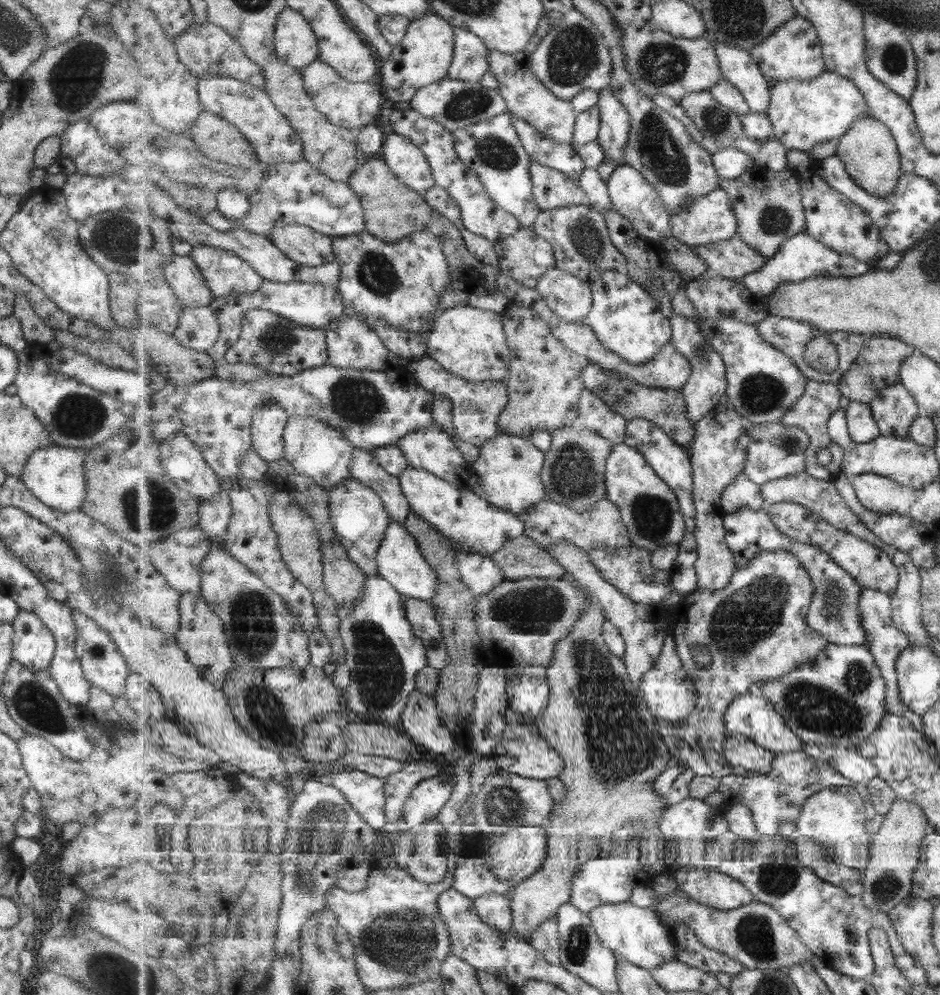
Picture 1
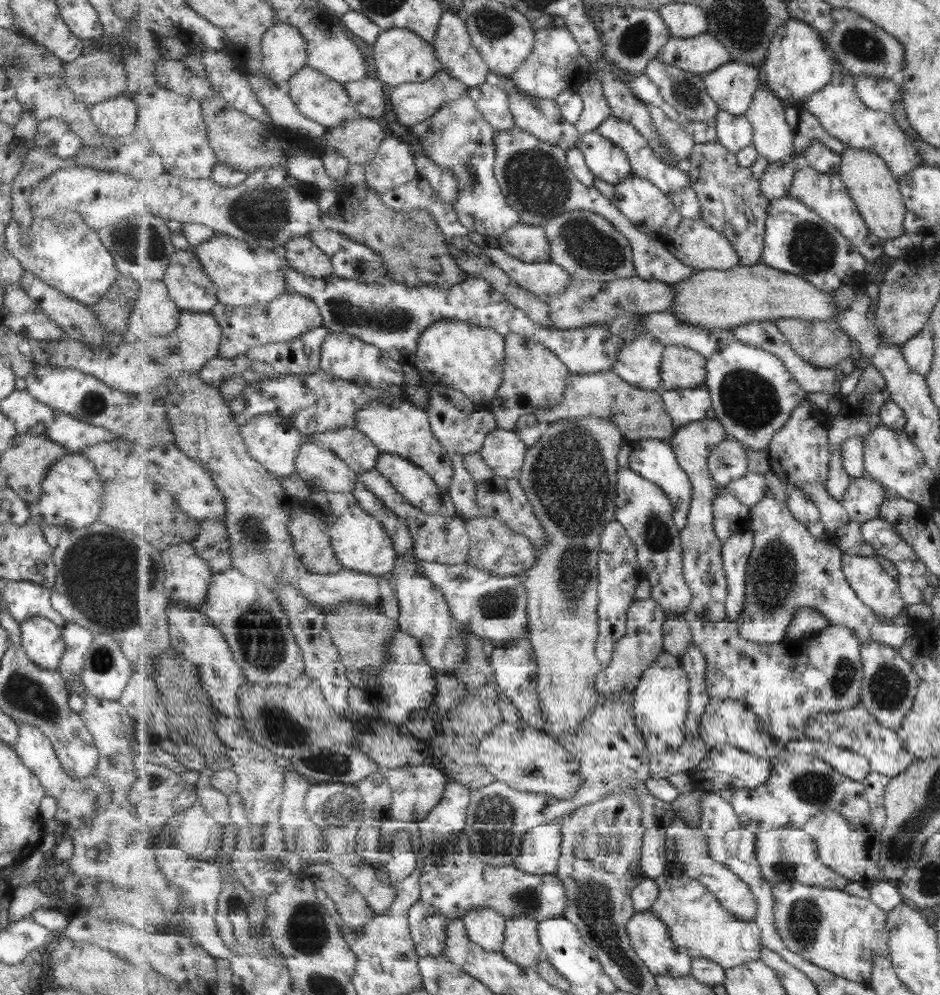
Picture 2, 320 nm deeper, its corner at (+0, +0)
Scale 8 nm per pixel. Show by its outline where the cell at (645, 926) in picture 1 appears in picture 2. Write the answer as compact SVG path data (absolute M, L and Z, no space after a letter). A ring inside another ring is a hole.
M652 910L636 911L628 922L628 931L636 953L655 975L689 976L692 974L694 958L672 939L668 924L665 924Z

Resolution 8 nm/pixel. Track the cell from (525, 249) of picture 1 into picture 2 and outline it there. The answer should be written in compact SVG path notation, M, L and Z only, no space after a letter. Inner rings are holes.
M519 223L498 238L501 248L529 264L552 260L552 244L545 227Z

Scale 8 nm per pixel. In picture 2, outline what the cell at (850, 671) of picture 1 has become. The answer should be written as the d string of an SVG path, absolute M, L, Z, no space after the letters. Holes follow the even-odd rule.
M703 613L686 614L691 622L693 643L707 659L708 695L711 698L735 699L748 704L756 712L769 732L783 744L805 738L808 722L819 712L837 712L861 704L861 687L864 679L864 664L861 656L861 640L846 626L829 625L815 637L780 643L756 643L742 636L738 622L712 621Z

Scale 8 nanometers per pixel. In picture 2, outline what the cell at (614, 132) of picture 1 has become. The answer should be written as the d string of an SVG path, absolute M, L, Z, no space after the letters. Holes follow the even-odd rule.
M600 132L585 133L579 149L584 152L591 172L609 184L619 184L631 175L632 164L627 153Z

